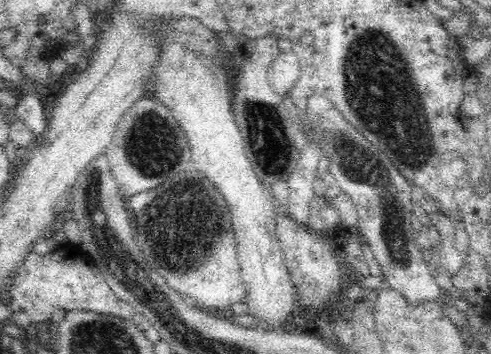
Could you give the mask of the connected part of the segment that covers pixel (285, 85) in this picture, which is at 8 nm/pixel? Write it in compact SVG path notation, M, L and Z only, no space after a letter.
M281 52L269 67L269 83L279 97L290 92L300 74L300 65L295 53Z

